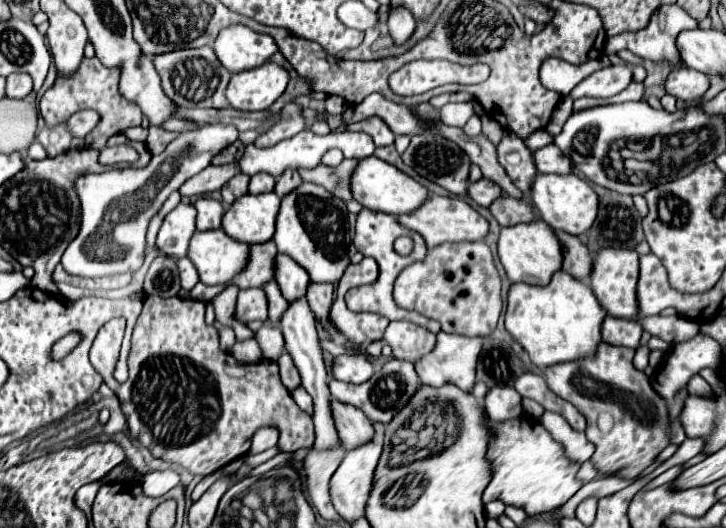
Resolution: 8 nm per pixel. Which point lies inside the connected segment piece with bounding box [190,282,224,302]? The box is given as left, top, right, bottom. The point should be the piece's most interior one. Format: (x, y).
(201, 291)

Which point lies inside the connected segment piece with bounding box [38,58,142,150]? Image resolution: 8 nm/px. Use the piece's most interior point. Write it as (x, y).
(94, 87)

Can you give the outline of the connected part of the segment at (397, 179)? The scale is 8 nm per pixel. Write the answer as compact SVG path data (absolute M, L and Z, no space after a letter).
M370 156L366 160L360 160L360 164L356 166L356 170L352 174L352 194L354 194L354 200L358 200L362 206L366 206L370 210L402 216L402 214L408 214L408 212L414 212L416 208L420 208L420 204L424 204L424 200L432 192L426 190L426 186L422 186L420 182L416 182L412 176L400 172L396 166L384 162L376 156Z

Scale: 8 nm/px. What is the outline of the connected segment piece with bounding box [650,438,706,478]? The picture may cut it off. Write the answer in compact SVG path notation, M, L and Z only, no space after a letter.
M686 438L686 440L680 444L678 452L676 452L670 460L666 460L664 464L660 464L660 466L650 474L650 478L654 478L654 476L662 474L664 470L668 470L668 468L670 468L670 466L674 466L674 464L688 462L690 458L694 458L696 454L700 454L700 452L704 450L704 446L706 446L706 440L704 440L704 438Z

